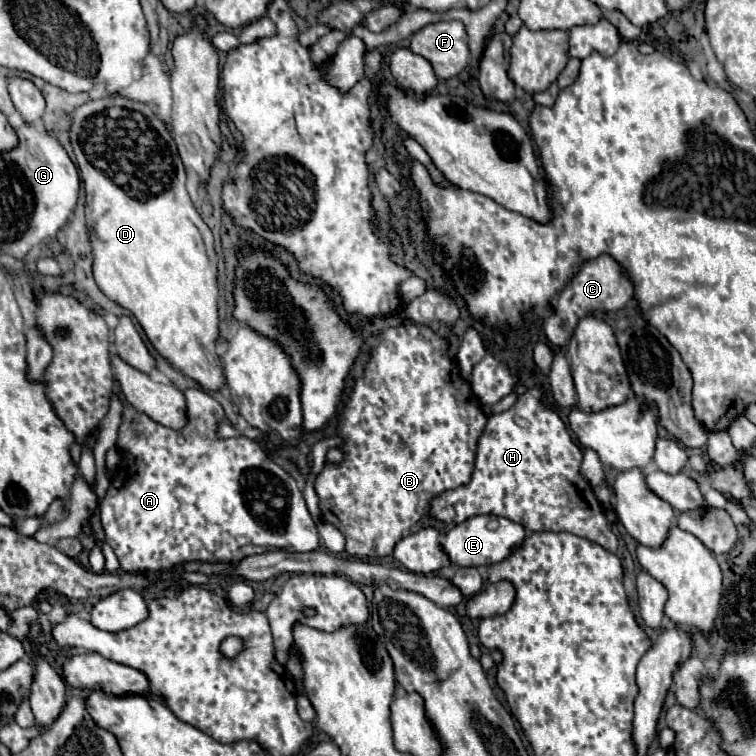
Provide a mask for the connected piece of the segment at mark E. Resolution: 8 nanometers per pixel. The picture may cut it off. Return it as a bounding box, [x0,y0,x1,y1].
[442,516,526,566]

